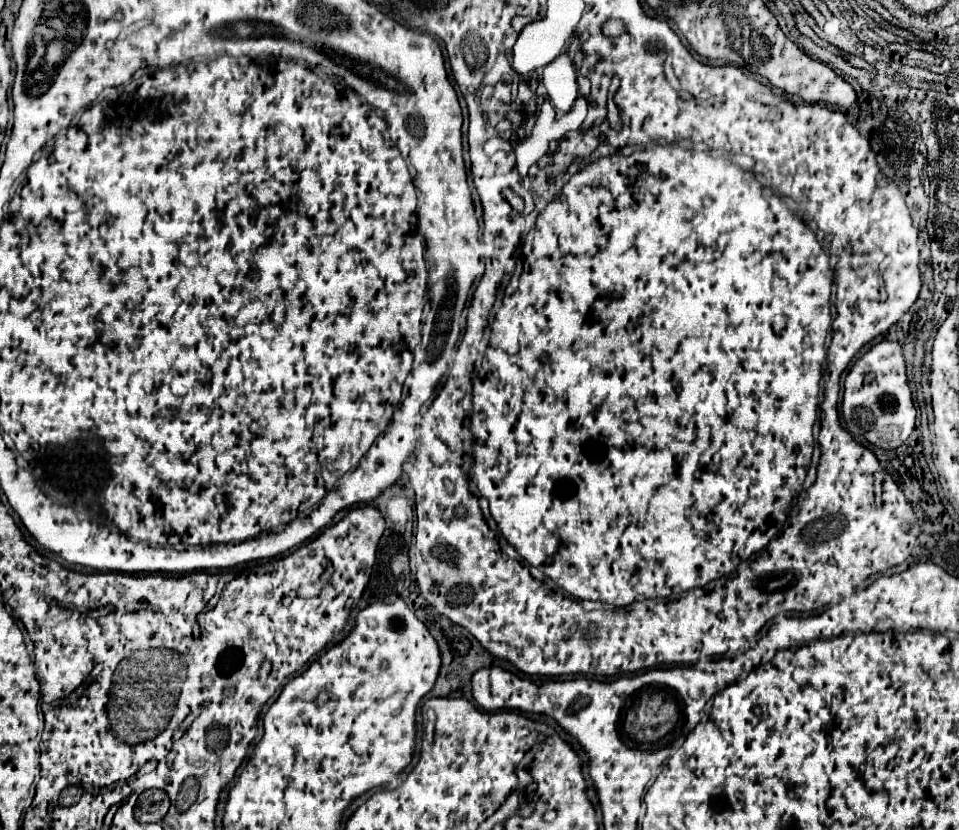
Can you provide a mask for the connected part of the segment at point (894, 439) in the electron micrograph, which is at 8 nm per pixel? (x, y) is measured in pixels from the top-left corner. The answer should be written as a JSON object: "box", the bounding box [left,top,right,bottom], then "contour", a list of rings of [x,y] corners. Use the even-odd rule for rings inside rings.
{"box":[842,342,916,448],"contour":[[[878,342],[850,368],[842,396],[844,426],[852,436],[864,436],[878,448],[898,448],[914,430],[916,408],[912,402],[902,348],[898,342]]]}

